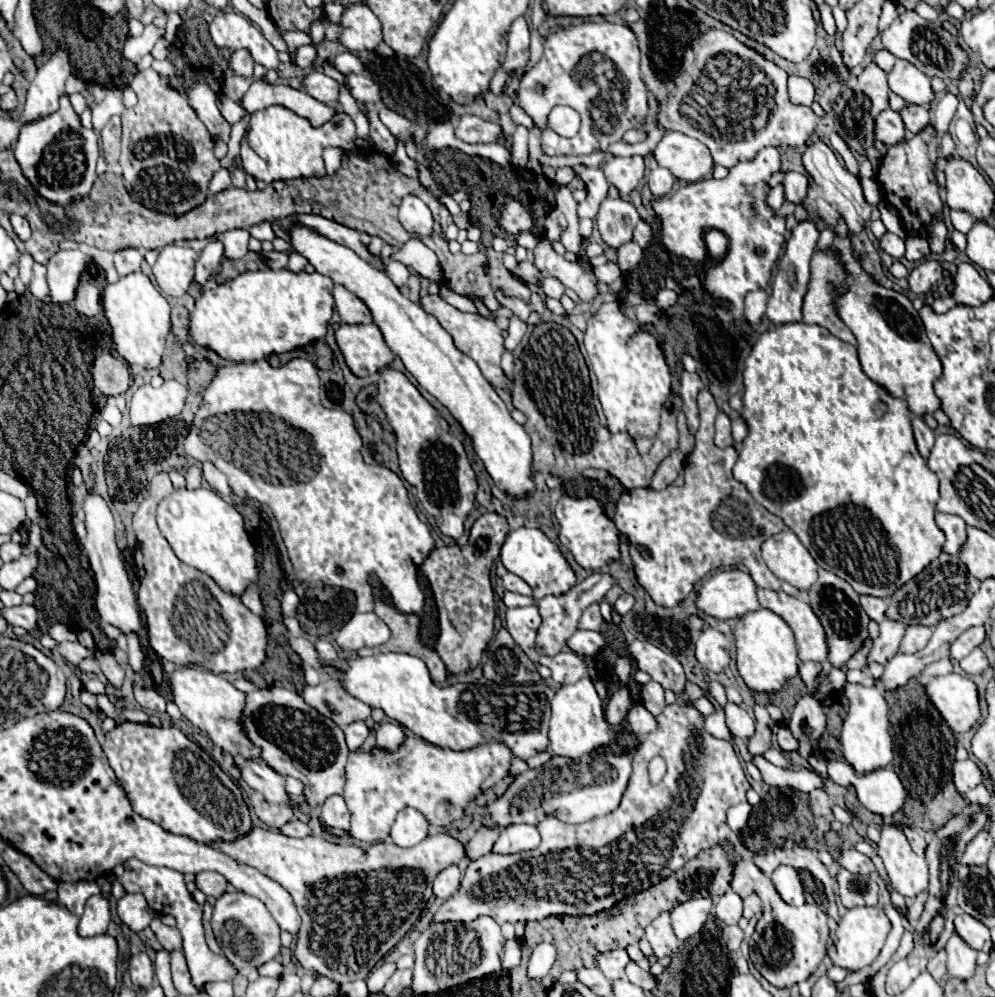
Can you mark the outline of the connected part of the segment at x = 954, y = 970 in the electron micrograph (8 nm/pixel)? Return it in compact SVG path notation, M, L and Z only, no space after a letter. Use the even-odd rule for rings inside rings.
M956 933L948 939L946 945L946 953L948 953L948 975L956 977L960 981L966 981L970 977L974 977L976 971L976 951L970 949Z

